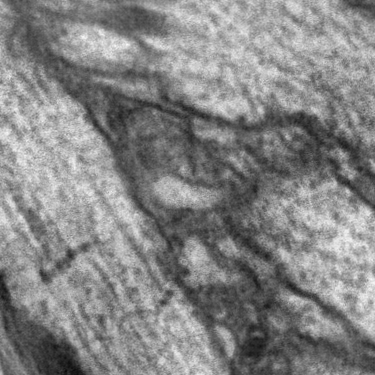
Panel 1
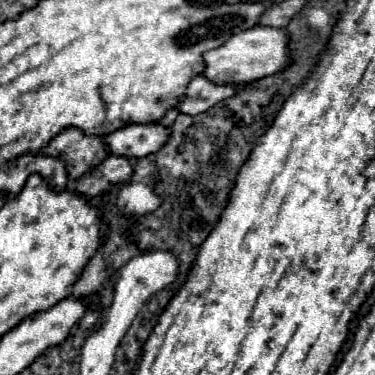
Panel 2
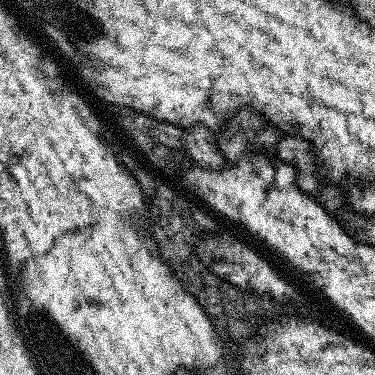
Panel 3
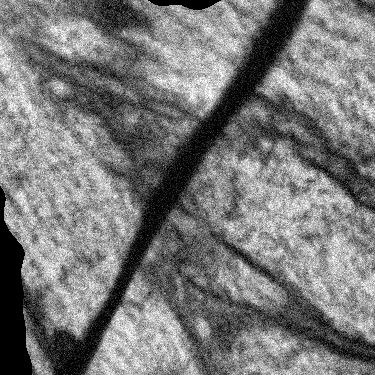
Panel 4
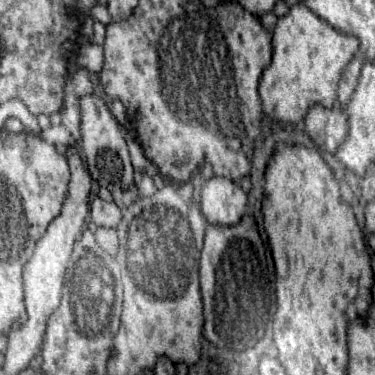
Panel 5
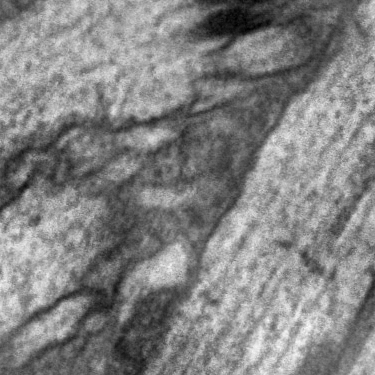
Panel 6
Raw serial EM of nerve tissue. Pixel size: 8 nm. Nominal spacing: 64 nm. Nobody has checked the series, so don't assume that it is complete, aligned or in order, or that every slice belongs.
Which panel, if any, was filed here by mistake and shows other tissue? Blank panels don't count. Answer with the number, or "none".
5

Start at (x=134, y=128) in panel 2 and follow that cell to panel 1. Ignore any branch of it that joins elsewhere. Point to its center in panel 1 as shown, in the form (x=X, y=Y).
(x=209, y=132)

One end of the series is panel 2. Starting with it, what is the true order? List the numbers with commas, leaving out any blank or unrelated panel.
2, 6, 1, 4, 3

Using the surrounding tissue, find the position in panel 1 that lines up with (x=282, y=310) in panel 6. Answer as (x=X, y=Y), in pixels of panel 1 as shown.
(x=93, y=311)

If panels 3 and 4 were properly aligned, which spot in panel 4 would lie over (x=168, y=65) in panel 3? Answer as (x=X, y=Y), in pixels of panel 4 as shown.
(x=214, y=68)

